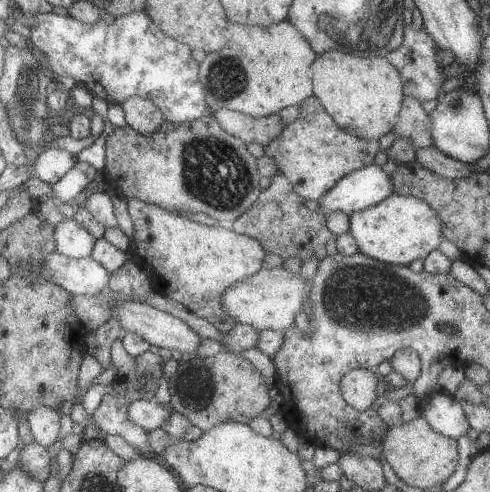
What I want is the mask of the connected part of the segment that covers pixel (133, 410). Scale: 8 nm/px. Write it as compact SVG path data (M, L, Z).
M140 399L130 405L131 422L145 428L147 431L162 429L163 424L174 414L173 407L154 399Z

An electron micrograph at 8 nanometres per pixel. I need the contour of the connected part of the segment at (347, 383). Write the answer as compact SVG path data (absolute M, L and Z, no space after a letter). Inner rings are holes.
M360 367L351 370L342 380L342 394L346 402L359 411L367 411L375 407L379 396L381 377L373 370Z

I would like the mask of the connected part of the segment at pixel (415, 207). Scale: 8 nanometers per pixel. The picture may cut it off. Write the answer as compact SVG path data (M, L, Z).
M394 193L387 200L361 212L350 215L353 237L357 240L360 252L386 264L409 266L415 260L425 261L433 250L443 242L443 224L439 214L425 200L415 196L402 196Z

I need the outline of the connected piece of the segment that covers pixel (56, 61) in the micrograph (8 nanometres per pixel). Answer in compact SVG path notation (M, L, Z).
M147 11L131 12L116 18L111 24L107 24L105 20L97 24L85 24L70 14L59 16L51 12L43 16L37 15L36 21L36 26L31 29L32 37L29 42L44 53L53 78L70 76L79 86L85 87L107 104L117 102L123 105L131 96L145 96L161 108L166 121L176 124L194 122L203 116L215 114L207 103L206 87L199 76L200 64L191 54L192 47L165 34Z

